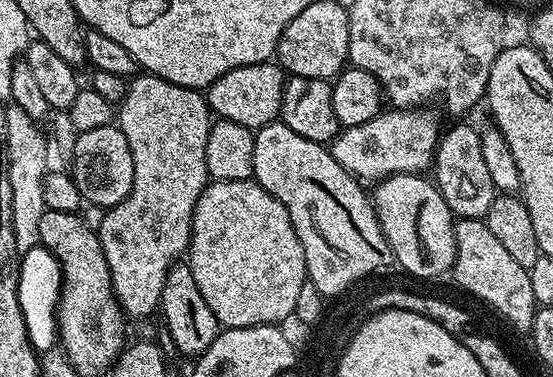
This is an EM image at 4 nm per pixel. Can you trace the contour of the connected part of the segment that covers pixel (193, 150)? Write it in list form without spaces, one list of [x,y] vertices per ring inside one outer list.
[[[146,71],[127,81],[127,94],[117,105],[117,128],[125,135],[133,155],[133,187],[124,201],[104,212],[107,214],[97,224],[97,232],[115,298],[128,318],[147,317],[159,309],[167,272],[191,248],[193,211],[201,191],[209,183],[205,143],[212,124],[213,114],[200,90],[174,85]]]

